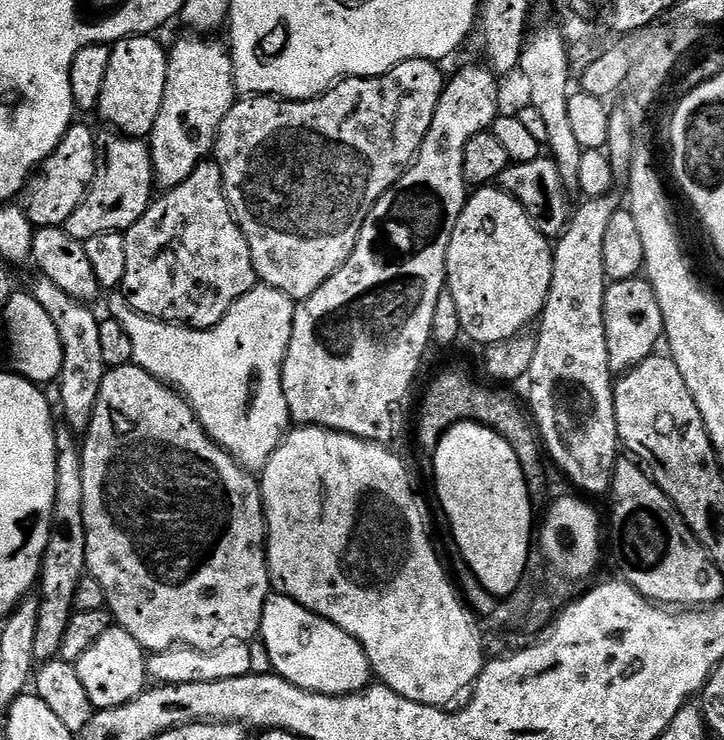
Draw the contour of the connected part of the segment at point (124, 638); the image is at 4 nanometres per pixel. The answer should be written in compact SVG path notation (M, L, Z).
M119 626L108 628L106 634L102 634L102 638L98 638L98 642L94 642L94 646L82 654L75 666L78 678L82 678L82 686L96 710L122 706L138 699L146 688L144 680L149 679L144 647L134 642L128 631Z

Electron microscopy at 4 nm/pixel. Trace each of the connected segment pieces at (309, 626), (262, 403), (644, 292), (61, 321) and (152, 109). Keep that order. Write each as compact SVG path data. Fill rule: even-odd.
M269 595L262 610L259 639L266 646L272 671L302 690L345 696L361 692L373 683L372 663L366 658L364 647L353 636L346 634L346 630L334 626L334 622L322 618L289 596Z
M257 286L251 288L245 296L238 298L238 302L234 302L234 306L230 306L230 310L222 318L222 322L218 322L213 328L185 328L179 324L168 324L165 320L155 320L149 316L143 316L135 312L126 302L123 294L112 294L108 300L108 308L111 319L117 320L122 326L122 330L126 330L126 335L130 337L130 343L134 345L134 354L132 355L132 363L137 364L142 370L146 370L154 378L164 381L169 386L175 386L180 395L187 400L192 409L196 411L196 416L200 420L200 424L206 430L206 434L220 448L224 448L234 459L250 473L263 473L264 467L268 465L268 459L274 454L274 450L278 450L278 446L288 435L290 431L290 417L288 415L288 407L286 406L286 394L282 390L282 370L284 369L284 359L288 353L290 346L290 334L292 333L292 323L294 322L294 314L296 313L296 304L286 294L282 294L276 288L267 286Z
M635 276L629 280L614 280L609 283L604 292L604 321L608 335L608 357L613 373L623 374L638 366L646 358L650 358L657 351L656 343L661 343L664 335L664 319L662 306L658 306L658 298L652 289L652 283L647 278Z
M39 274L26 284L27 291L50 314L62 338L62 370L58 387L60 387L60 408L64 411L63 423L77 434L87 433L94 406L98 406L98 390L102 390L102 378L108 373L106 361L102 359L102 338L98 334L100 320L91 312L89 305L78 298L70 298L60 287L54 286L50 278Z
M152 34L128 36L111 45L110 67L106 70L106 82L98 105L98 116L125 136L151 137L154 122L158 122L158 110L162 110L162 94L166 94L166 70L168 52Z

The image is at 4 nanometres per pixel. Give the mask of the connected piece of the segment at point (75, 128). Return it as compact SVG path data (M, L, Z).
M73 123L56 149L29 176L18 203L26 218L30 218L33 229L63 228L70 214L78 210L96 177L96 138L97 133L91 132L86 125Z

